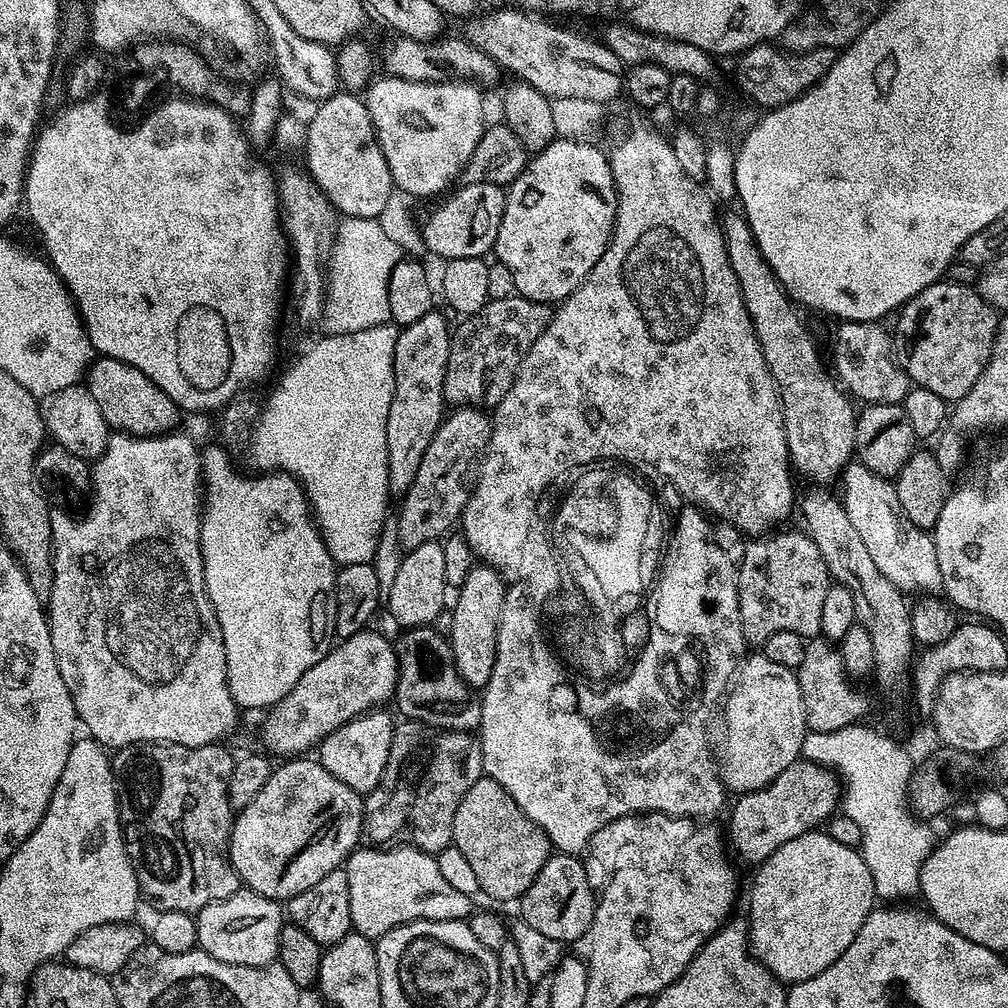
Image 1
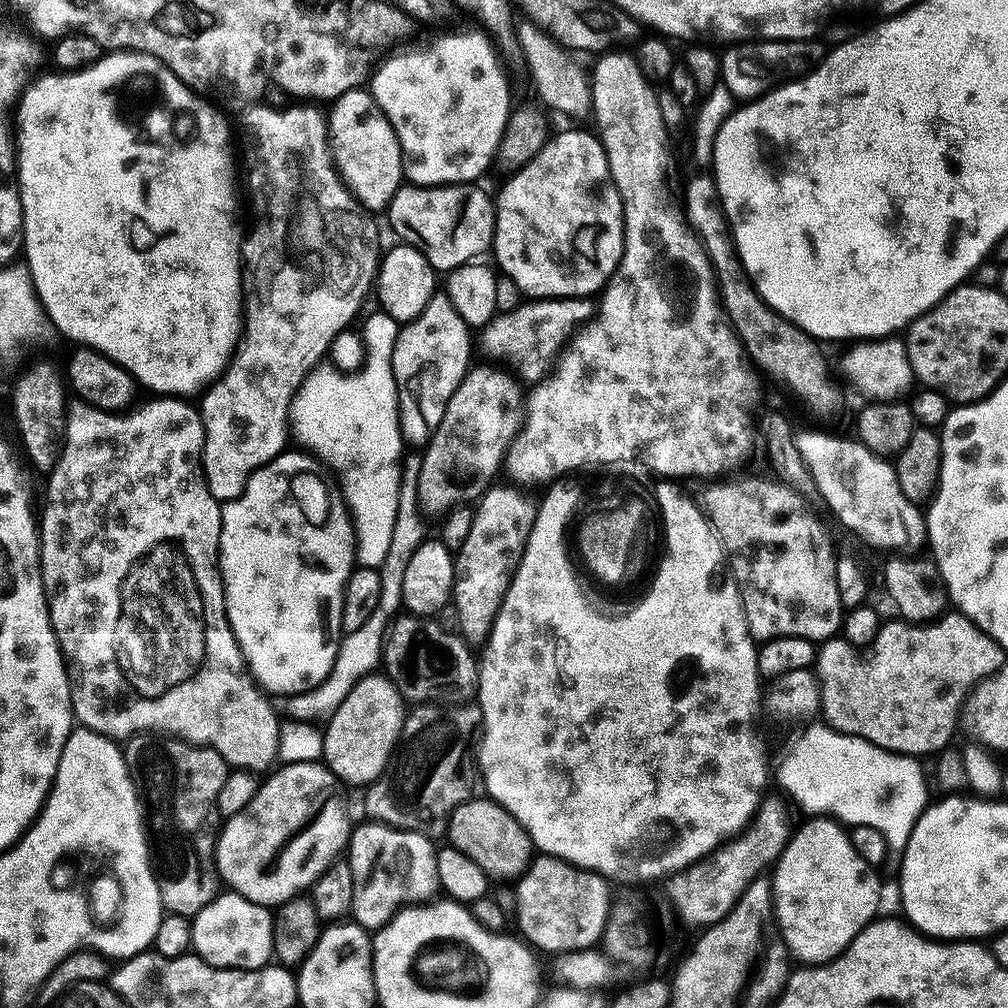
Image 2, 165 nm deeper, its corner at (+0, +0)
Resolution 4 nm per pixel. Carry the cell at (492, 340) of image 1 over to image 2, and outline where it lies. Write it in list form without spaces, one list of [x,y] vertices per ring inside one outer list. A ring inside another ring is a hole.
[[[561,296],[551,300],[532,298],[522,302],[516,310],[494,315],[479,333],[480,340],[490,355],[508,356],[522,372],[521,379],[526,382],[529,380],[529,385],[535,386],[549,375],[554,361],[561,355],[562,349],[569,343],[573,333],[585,322],[593,319],[597,311],[597,301],[592,298],[582,296]]]

